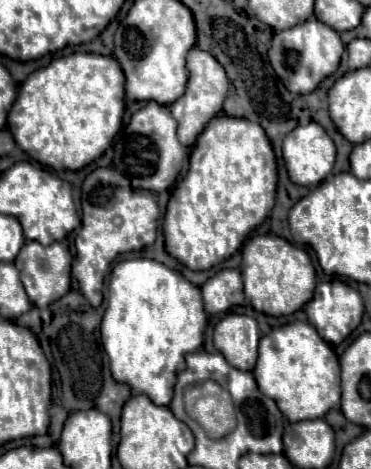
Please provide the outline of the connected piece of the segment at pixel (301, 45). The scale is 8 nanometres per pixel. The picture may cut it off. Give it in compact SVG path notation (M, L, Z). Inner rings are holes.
M308 19L306 23L296 25L294 29L274 33L272 45L268 51L268 59L270 59L270 65L276 71L278 79L284 83L284 87L294 95L304 95L304 93L314 91L322 79L326 79L328 75L332 75L336 71L340 57L342 57L342 49L344 49L344 45L342 45L339 33L330 29L328 25L322 25L322 21L318 21L318 19ZM286 51L298 53L298 61L294 67L284 65Z

